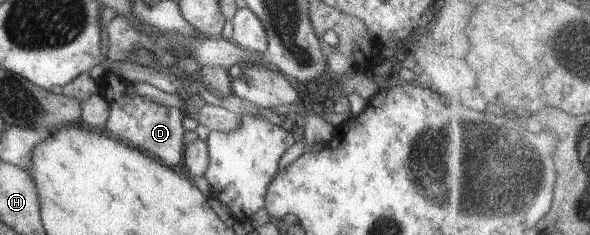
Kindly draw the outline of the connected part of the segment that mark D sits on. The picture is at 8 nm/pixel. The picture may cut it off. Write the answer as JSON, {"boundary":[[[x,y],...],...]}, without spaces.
{"boundary":[[[115,69],[106,71],[103,78],[97,81],[97,84],[100,90],[98,94],[103,96],[109,105],[105,132],[128,145],[138,148],[150,157],[160,160],[168,167],[177,166],[183,160],[186,149],[183,134],[186,130],[183,129],[181,120],[185,115],[184,110],[162,105],[140,95],[134,84]]]}

